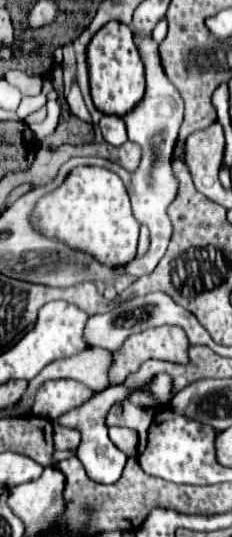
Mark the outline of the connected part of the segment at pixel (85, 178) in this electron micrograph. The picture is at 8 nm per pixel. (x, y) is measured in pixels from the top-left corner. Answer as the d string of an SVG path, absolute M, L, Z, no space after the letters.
M76 167L60 189L38 201L34 223L46 235L56 235L106 265L124 265L136 253L140 225L132 217L128 193L120 177L102 167Z

